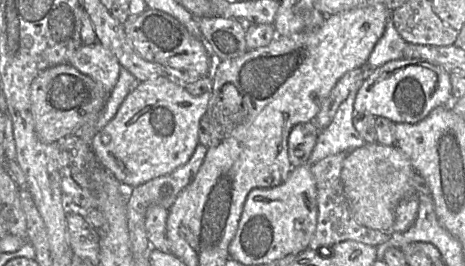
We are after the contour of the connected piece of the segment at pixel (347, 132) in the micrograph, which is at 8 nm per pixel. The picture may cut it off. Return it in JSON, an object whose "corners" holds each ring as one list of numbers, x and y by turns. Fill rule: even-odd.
{"corners":[[357,90,338,107,329,125,320,131,311,153,309,165,315,164,329,155,349,153,366,144,353,125,354,101]]}

